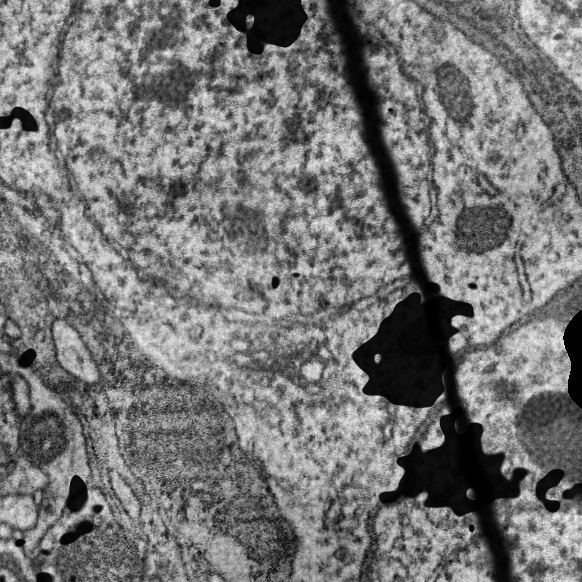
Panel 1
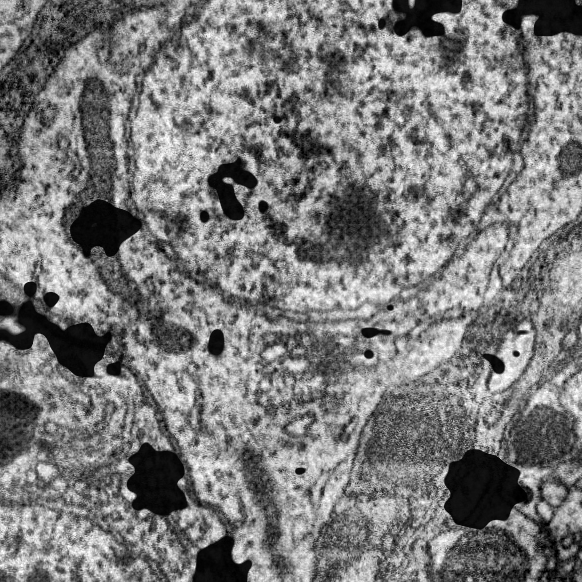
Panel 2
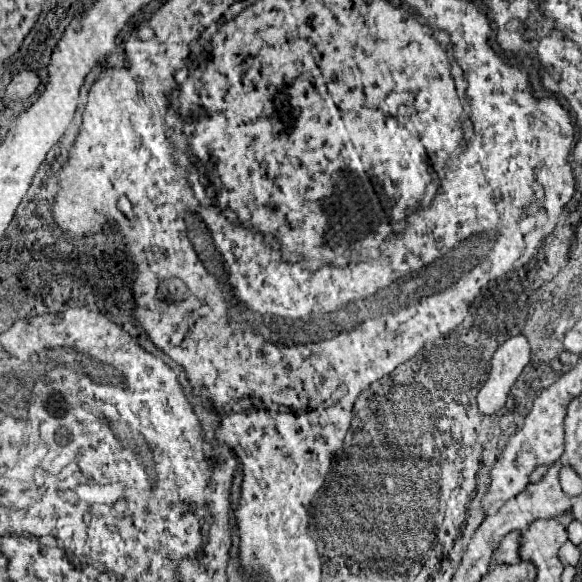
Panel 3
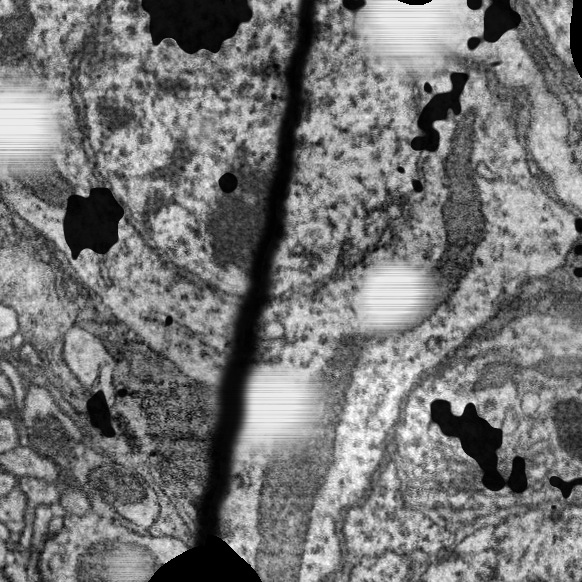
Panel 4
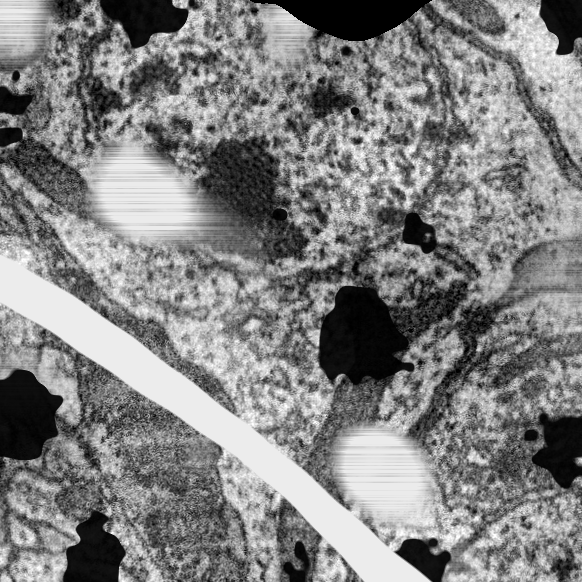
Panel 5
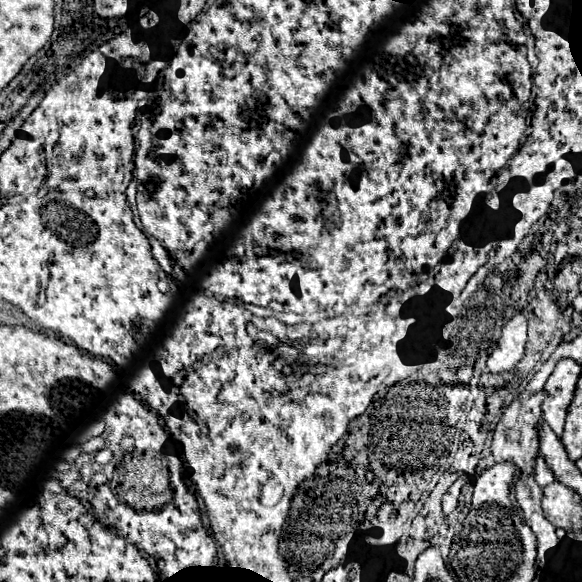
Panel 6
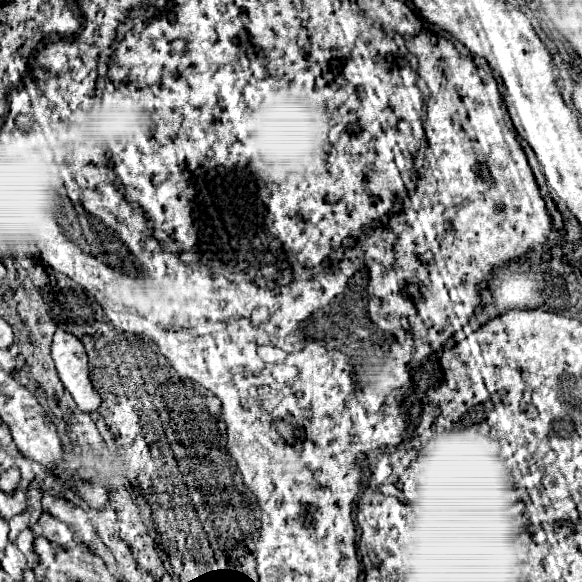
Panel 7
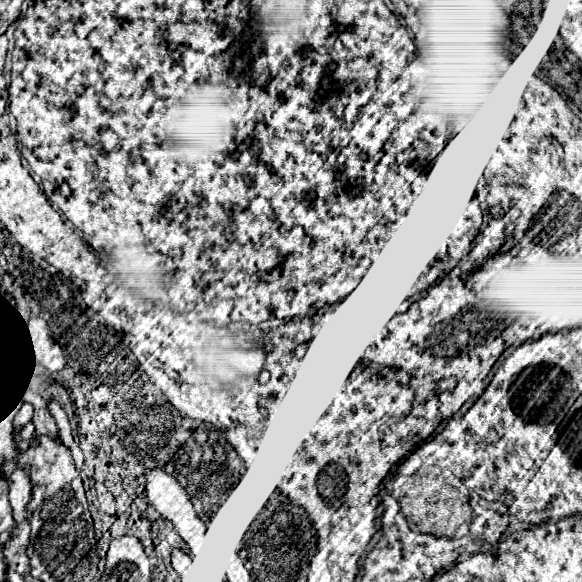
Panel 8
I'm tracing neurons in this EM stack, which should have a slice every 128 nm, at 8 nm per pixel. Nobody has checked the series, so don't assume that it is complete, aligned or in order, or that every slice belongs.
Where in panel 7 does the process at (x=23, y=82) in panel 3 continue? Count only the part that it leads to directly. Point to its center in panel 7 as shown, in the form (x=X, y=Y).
(x=581, y=98)

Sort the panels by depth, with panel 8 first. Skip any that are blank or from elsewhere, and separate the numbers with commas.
8, 6, 1, 2, 4, 5, 7, 3

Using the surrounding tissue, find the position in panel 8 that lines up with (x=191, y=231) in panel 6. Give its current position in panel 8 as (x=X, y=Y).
(x=395, y=204)

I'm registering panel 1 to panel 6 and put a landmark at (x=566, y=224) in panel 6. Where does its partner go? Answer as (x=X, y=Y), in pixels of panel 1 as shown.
(x=1, y=237)

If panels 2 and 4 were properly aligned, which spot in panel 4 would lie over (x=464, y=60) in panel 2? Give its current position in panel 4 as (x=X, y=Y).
(x=131, y=62)

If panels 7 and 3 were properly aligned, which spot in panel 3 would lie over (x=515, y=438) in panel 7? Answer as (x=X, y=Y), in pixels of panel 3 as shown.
(x=66, y=438)

